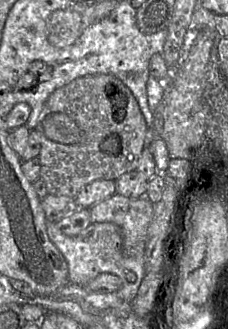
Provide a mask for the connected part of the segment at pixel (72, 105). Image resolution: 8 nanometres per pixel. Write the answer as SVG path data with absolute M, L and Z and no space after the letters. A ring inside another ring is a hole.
M94 74L78 77L70 83L56 89L44 103L35 129L40 135L40 153L38 156L41 164L40 178L44 181L48 194L55 196L72 197L75 199L76 195L81 191L81 189L93 181L115 181L122 174L135 170L139 164L142 150L146 143L148 126L144 119L144 116L140 111L136 98L134 97L130 89L120 79L111 74Z

